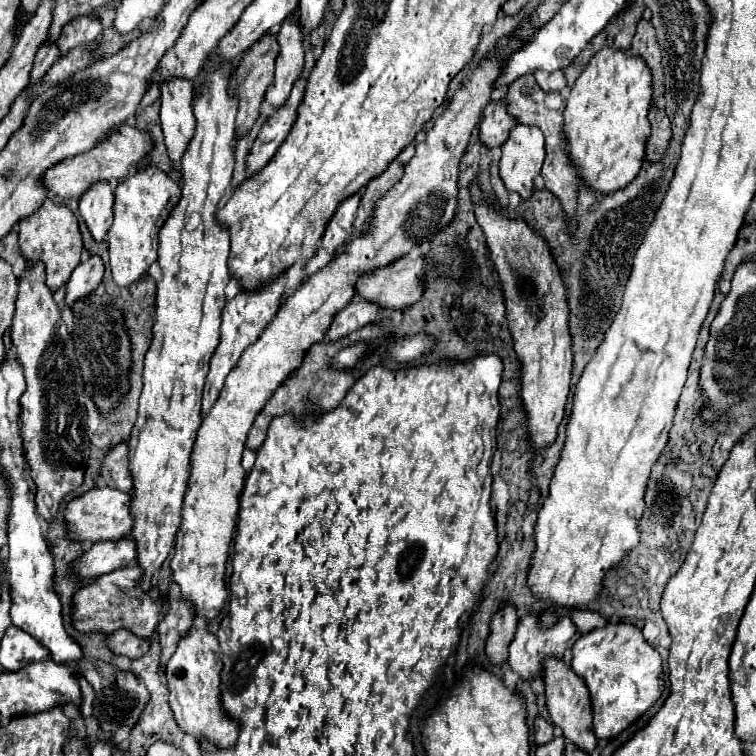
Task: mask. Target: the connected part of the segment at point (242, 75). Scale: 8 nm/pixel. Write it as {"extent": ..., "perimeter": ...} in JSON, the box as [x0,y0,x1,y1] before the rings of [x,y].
{"extent":[230,34,278,134],"perimeter":[[[268,34],[268,36],[264,36],[264,40],[260,40],[260,44],[252,44],[252,48],[248,48],[248,52],[244,52],[242,60],[238,62],[238,68],[236,68],[232,84],[230,84],[230,90],[238,88],[238,96],[240,96],[240,108],[238,108],[238,118],[236,118],[238,134],[246,134],[258,118],[258,110],[264,100],[266,88],[274,82],[276,56],[278,56],[278,40],[276,40],[276,36]]]}

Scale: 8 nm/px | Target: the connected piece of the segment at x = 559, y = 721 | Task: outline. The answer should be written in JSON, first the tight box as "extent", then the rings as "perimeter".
{"extent":[544,660,598,752],"perimeter":[[[550,660],[548,662],[548,672],[544,674],[544,684],[546,684],[546,706],[550,712],[550,720],[554,726],[562,730],[562,734],[582,748],[584,752],[594,752],[598,746],[598,738],[594,736],[592,730],[592,710],[590,710],[590,694],[588,688],[578,676],[572,672],[570,666],[564,664],[564,660]]]}

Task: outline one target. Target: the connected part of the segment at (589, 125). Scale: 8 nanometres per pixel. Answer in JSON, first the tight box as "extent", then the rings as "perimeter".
{"extent":[564,46,652,194],"perimeter":[[[612,46],[596,52],[574,82],[564,110],[568,154],[594,190],[602,194],[614,192],[638,174],[650,138],[648,110],[652,100],[652,72],[644,58]]]}

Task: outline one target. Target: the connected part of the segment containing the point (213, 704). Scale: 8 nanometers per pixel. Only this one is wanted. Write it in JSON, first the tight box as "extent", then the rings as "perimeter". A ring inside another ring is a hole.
{"extent":[166,628,240,748],"perimeter":[[[192,628],[188,634],[178,642],[176,652],[166,664],[166,678],[170,690],[170,708],[178,726],[192,734],[198,742],[210,742],[218,748],[232,748],[238,742],[240,724],[232,718],[222,706],[222,692],[220,692],[220,674],[222,674],[222,652],[218,640],[208,630]]]}

